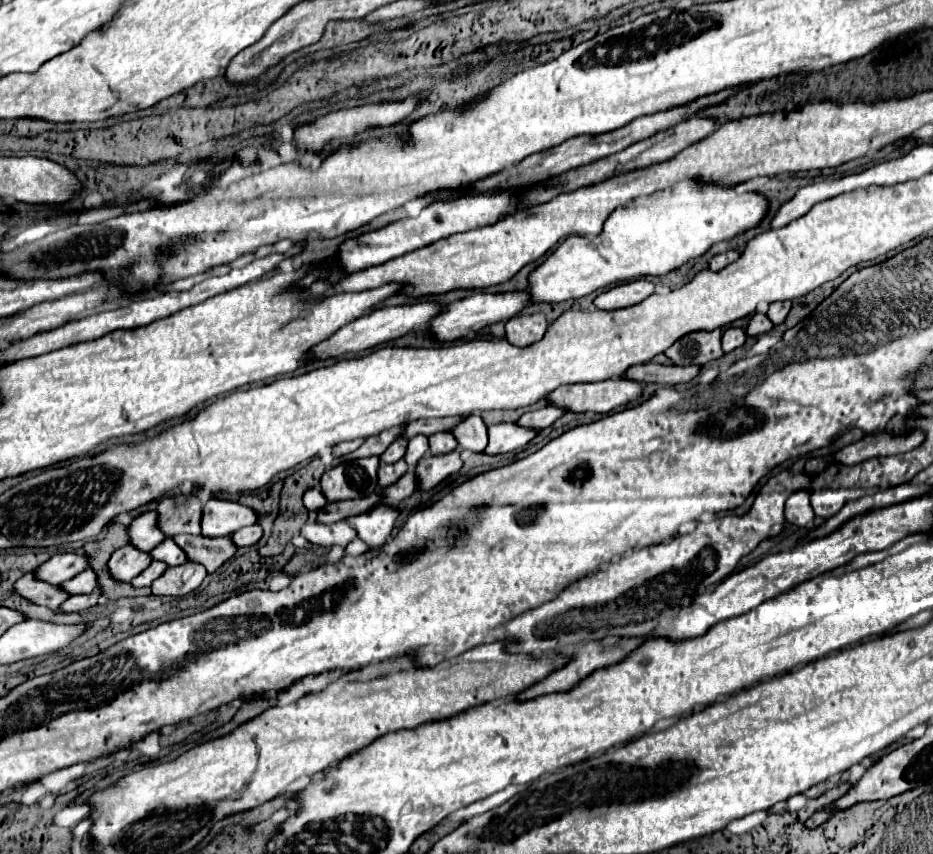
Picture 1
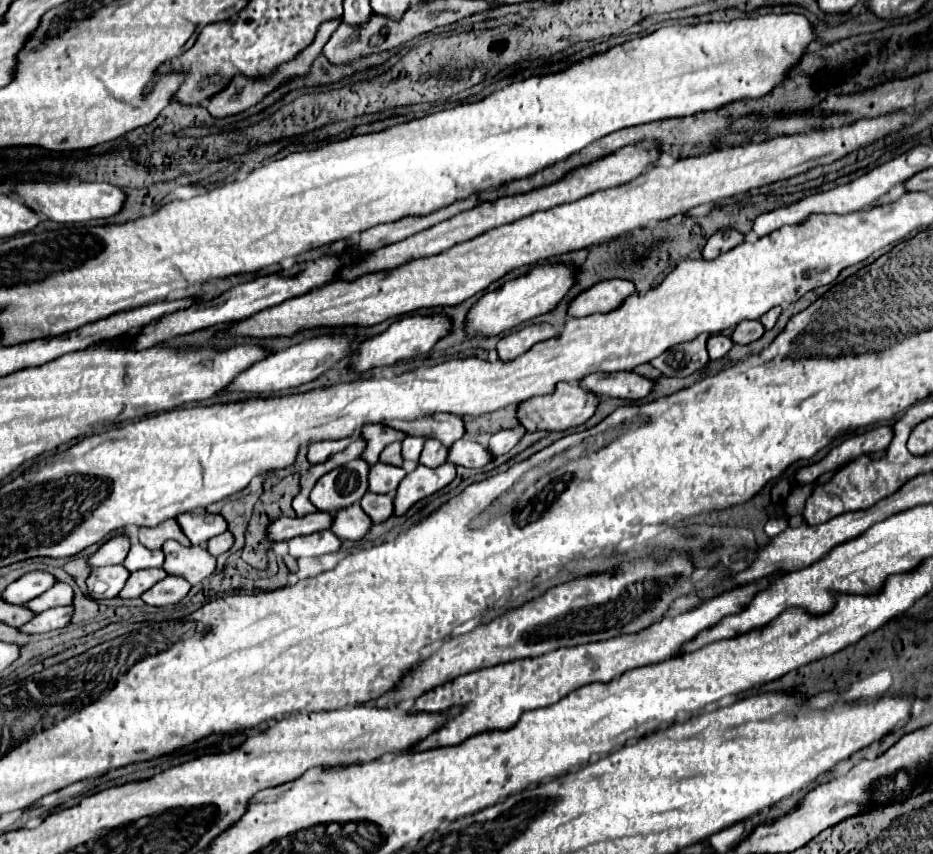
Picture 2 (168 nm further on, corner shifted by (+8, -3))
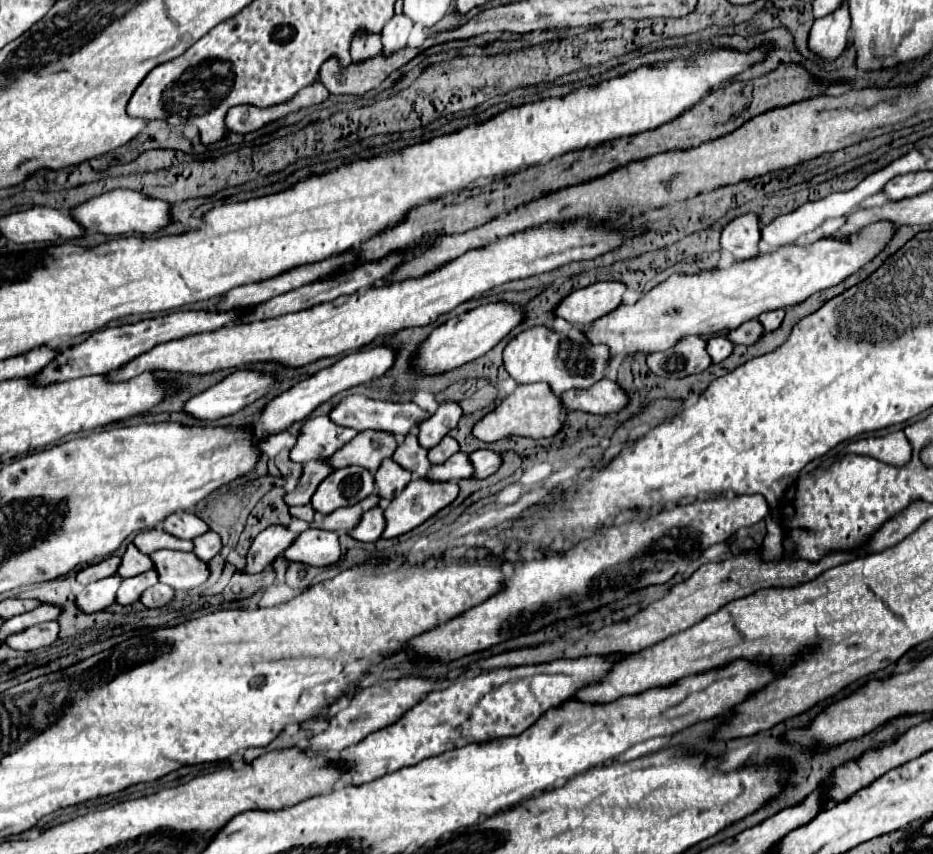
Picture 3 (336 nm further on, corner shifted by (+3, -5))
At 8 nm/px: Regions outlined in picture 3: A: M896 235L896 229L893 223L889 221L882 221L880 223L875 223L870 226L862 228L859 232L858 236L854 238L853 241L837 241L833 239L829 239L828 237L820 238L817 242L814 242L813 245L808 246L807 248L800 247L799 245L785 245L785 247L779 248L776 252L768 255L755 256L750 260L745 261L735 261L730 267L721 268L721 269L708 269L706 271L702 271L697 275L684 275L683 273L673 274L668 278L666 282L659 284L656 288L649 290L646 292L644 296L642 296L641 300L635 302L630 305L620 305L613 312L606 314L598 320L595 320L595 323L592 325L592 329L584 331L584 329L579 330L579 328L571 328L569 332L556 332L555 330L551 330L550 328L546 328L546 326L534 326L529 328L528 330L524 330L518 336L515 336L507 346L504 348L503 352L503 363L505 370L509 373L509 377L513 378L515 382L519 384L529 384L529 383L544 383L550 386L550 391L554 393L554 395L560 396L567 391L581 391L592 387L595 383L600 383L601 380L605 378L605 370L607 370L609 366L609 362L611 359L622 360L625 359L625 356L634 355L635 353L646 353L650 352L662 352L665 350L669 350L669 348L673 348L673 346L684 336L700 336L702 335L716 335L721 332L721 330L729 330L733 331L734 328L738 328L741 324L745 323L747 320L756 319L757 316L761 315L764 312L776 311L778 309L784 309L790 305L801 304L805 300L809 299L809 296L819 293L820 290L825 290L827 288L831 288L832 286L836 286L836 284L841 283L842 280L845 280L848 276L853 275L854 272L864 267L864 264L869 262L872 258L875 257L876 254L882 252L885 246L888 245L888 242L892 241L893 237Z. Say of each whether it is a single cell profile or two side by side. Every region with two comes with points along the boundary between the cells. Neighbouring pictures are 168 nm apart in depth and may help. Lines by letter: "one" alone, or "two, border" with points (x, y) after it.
A: two, border (586, 331), (585, 335), (590, 341), (593, 343), (601, 342), (608, 348), (610, 359)

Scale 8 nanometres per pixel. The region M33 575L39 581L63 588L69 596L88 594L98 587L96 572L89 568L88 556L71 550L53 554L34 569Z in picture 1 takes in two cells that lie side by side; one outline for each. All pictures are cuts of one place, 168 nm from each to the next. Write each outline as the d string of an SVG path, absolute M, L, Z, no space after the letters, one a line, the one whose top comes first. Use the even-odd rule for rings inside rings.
M67 550L67 552L53 554L48 561L38 565L34 569L33 575L39 581L59 586L73 579L74 576L79 575L87 568L89 568L89 559L86 554L79 555Z
M87 568L79 575L74 576L73 579L64 582L63 585L59 585L59 587L68 592L69 596L91 593L98 587L96 572Z

